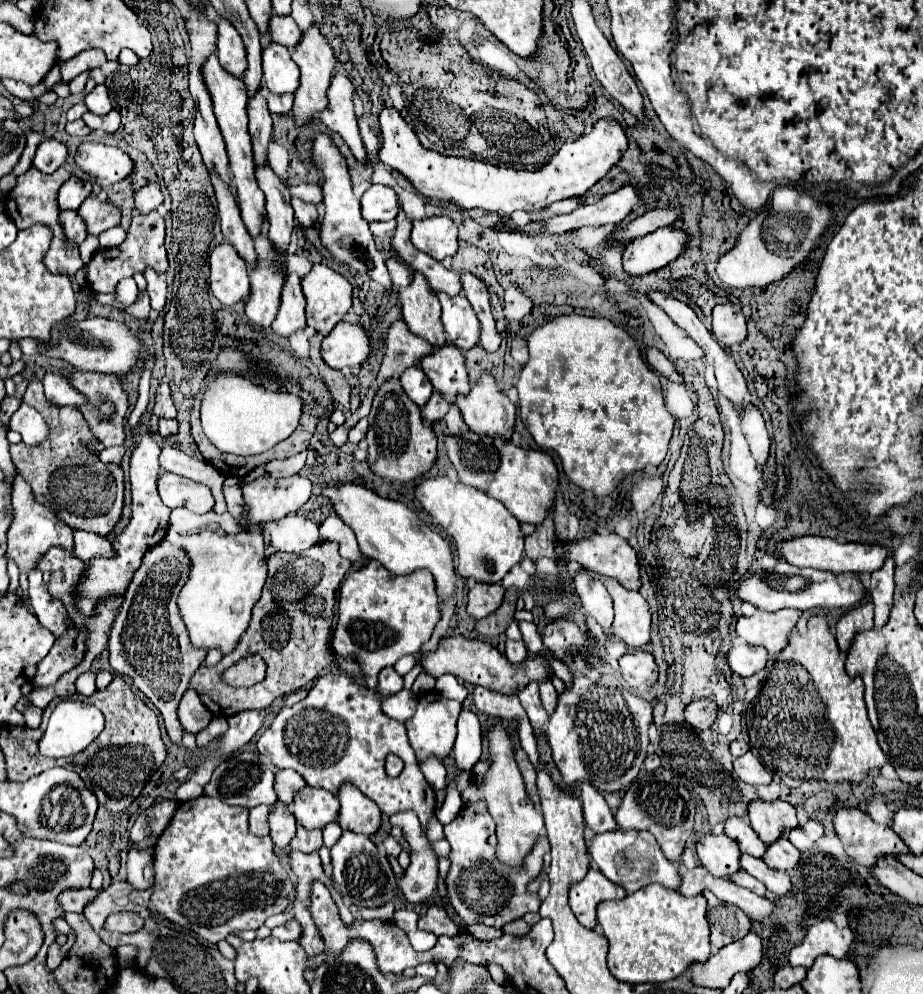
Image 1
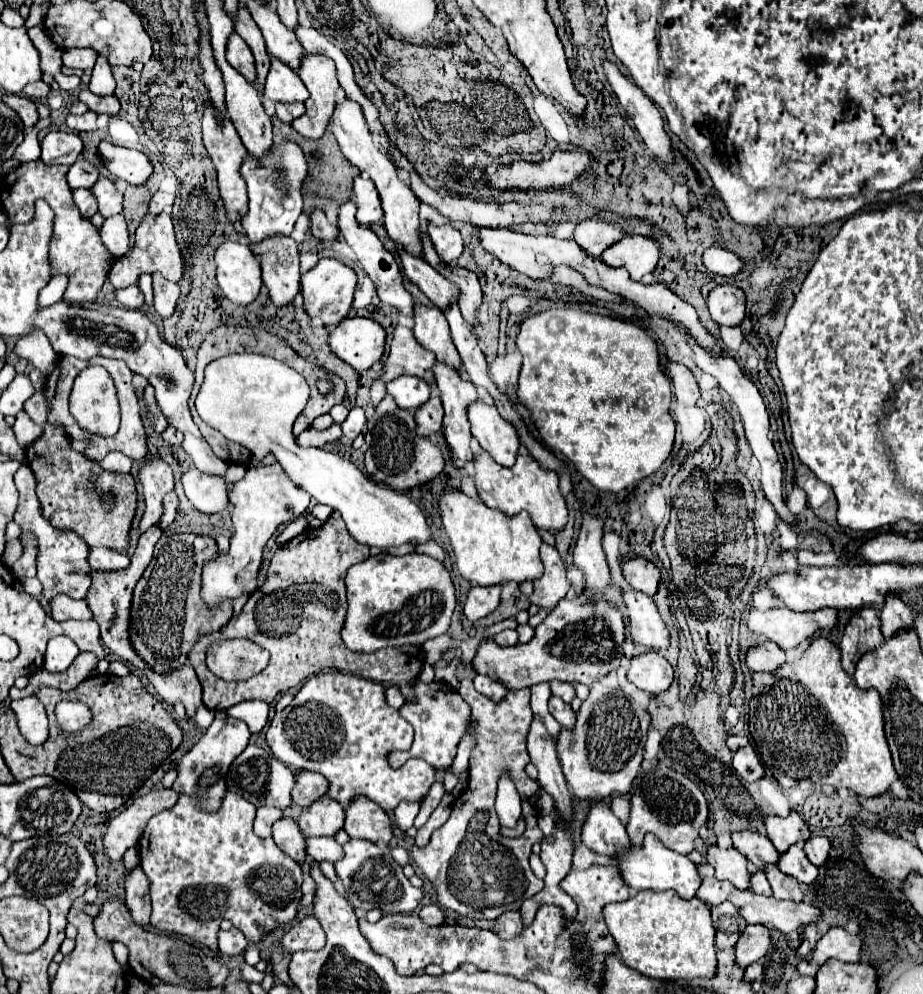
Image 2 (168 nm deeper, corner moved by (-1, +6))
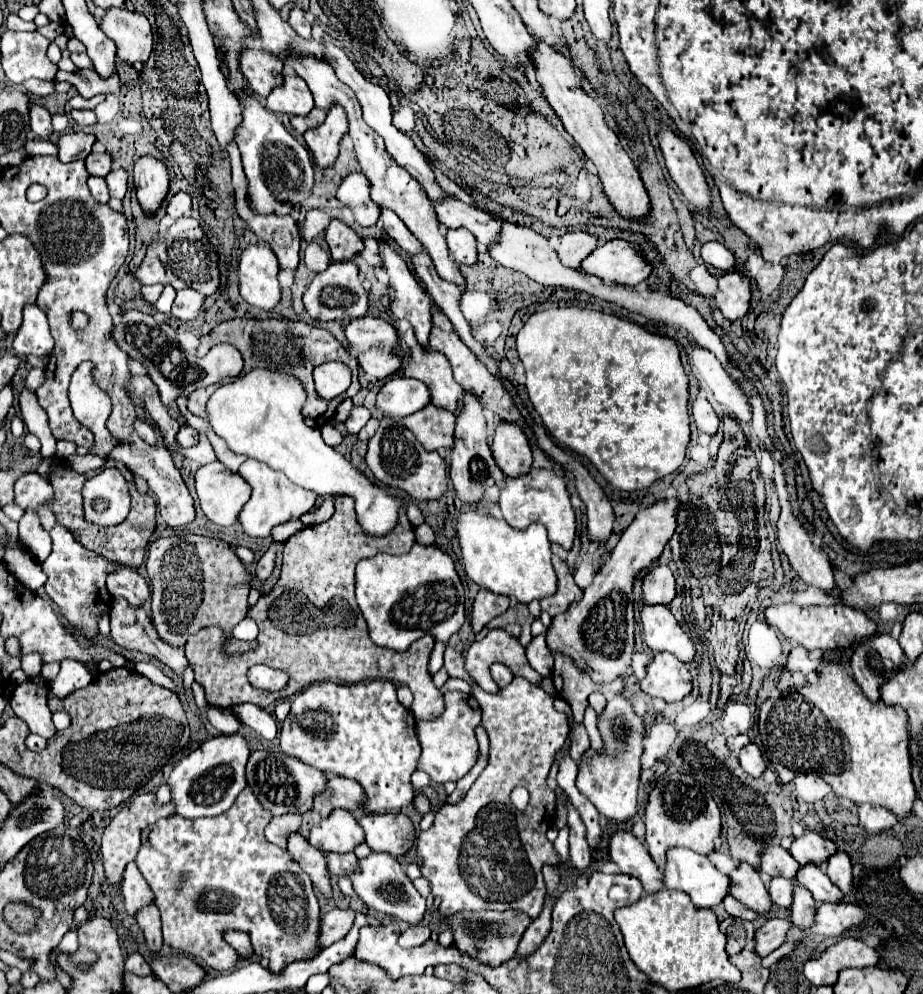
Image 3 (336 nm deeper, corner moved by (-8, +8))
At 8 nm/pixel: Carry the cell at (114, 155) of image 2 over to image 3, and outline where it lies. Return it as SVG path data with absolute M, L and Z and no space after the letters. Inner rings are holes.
M141 156L133 168L133 182L137 188L137 200L145 212L155 212L169 190L167 168L153 156Z

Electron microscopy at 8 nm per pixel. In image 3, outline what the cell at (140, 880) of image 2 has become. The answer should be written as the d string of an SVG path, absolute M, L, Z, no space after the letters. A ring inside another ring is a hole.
M147 904L137 912L137 924L141 926L145 940L147 940L147 948L151 952L159 952L163 946L163 938L161 938L161 918L159 918L159 908L155 904Z

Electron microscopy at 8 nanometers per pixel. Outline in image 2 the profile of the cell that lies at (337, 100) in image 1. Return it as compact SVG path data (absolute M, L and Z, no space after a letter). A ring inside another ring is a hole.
M348 98L336 106L334 116L330 120L330 130L336 136L344 156L362 172L368 172L370 178L374 180L374 186L380 194L380 202L382 202L382 210L384 210L384 228L388 232L388 236L394 242L400 242L406 250L410 250L412 254L422 256L422 246L420 246L420 222L418 222L418 200L412 194L412 190L398 178L396 174L396 166L390 162L390 158L380 152L370 136L370 130L366 126L366 120L362 116L362 108L356 102L350 102Z

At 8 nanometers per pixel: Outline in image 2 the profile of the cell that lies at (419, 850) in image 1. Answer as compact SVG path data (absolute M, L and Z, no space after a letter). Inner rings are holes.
M400 802L394 810L394 818L396 818L396 824L402 828L402 830L408 830L412 824L414 824L414 818L418 814L418 808L420 804L418 802Z

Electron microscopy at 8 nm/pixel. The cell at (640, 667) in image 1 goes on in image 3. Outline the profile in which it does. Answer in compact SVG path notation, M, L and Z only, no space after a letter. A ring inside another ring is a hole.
M669 652L655 654L647 666L647 674L641 680L641 690L649 696L663 698L665 702L677 702L691 692L691 674L687 666Z

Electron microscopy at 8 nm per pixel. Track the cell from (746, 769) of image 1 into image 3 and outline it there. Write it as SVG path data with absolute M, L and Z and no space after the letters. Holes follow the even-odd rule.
M753 742L747 744L745 748L741 748L739 760L741 760L743 770L749 774L749 776L753 776L753 778L759 778L759 776L765 772L765 768L767 768L761 750L759 750L757 744L753 744Z

